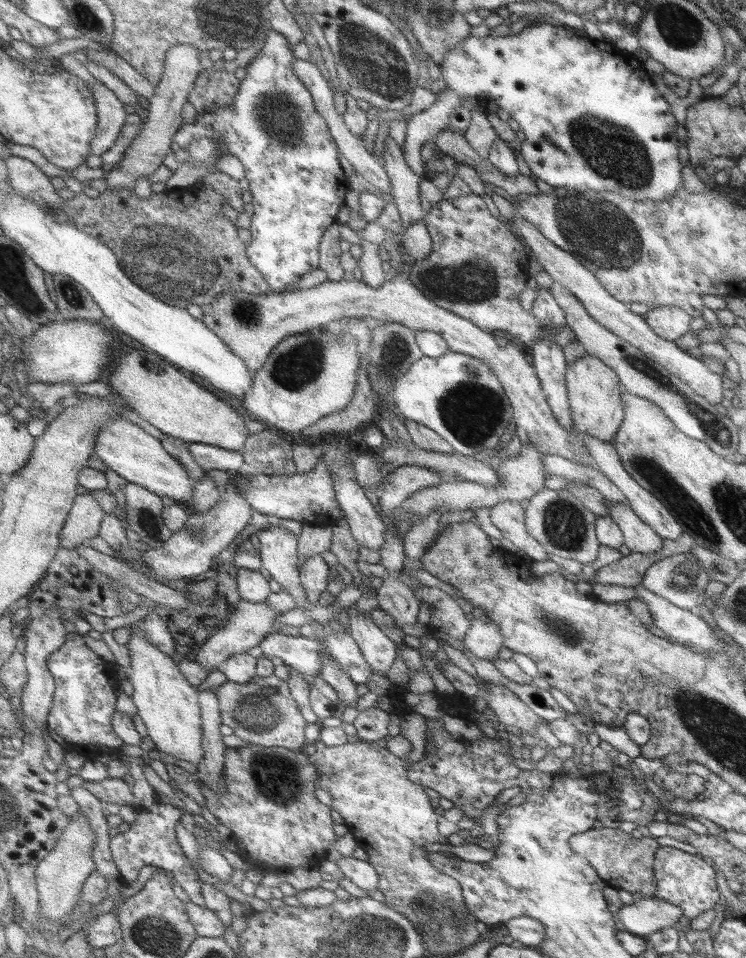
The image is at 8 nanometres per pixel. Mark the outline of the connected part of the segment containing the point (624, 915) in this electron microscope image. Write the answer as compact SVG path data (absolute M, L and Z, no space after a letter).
M652 897L635 899L617 911L617 920L629 934L646 939L662 928L677 927L682 914L679 908Z

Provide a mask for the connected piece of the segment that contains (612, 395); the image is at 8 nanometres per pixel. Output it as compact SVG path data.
M586 354L568 366L566 383L574 430L579 434L588 434L606 443L612 440L624 418L621 384L615 370L605 365L600 358Z

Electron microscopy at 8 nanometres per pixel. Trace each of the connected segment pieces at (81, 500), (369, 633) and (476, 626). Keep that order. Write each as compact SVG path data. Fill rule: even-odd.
M91 492L78 495L72 512L61 530L60 545L63 548L75 549L90 538L95 538L100 533L105 515L105 510Z
M355 604L347 609L350 632L357 641L363 656L375 673L382 675L391 670L397 660L398 644L395 644L370 615L357 609Z
M488 616L472 620L468 635L462 640L470 656L479 660L494 660L504 646L501 627Z

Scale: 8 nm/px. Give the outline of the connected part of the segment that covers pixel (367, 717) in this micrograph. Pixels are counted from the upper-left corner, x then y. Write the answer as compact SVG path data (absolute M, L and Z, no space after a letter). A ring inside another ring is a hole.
M369 708L369 710L358 711L358 717L354 720L357 736L361 741L374 743L377 740L389 738L389 724L391 716L389 712L381 708Z

